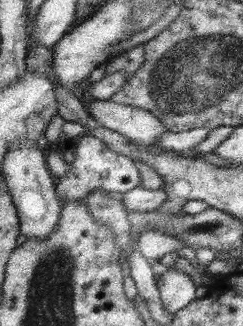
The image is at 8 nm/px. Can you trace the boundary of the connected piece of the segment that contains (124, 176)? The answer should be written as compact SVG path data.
M80 136L74 152L77 159L71 163L71 171L57 179L57 193L61 200L88 197L91 190L96 189L106 189L109 193L123 196L142 184L142 175L135 160L114 152L96 136Z

